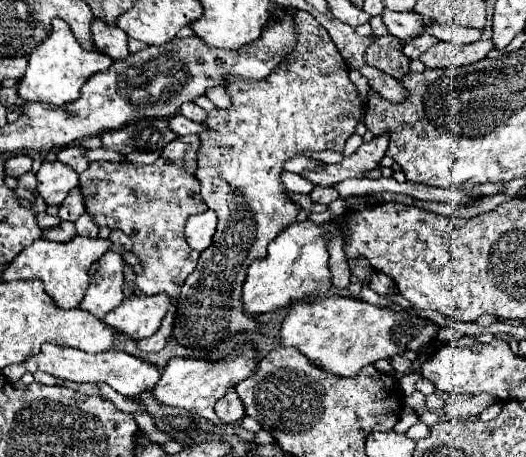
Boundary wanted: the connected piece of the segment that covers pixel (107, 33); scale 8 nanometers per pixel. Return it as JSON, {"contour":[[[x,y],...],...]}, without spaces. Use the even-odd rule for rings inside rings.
{"contour":[[[99,19],[91,21],[91,33],[93,33],[93,43],[99,51],[109,55],[111,59],[123,59],[129,55],[127,49],[127,33],[119,29],[117,25],[107,25]]]}

